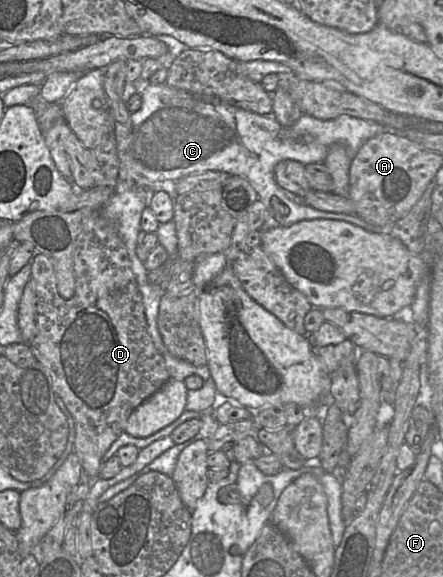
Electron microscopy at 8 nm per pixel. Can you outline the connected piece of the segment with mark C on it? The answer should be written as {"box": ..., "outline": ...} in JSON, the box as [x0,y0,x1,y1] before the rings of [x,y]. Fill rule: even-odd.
{"box":[99,83,387,465],"outline":[[[166,83],[148,84],[145,88],[141,88],[140,95],[141,108],[130,115],[132,132],[127,152],[120,153],[119,179],[115,186],[115,193],[99,209],[99,213],[109,223],[114,223],[128,251],[132,271],[143,297],[148,332],[156,349],[164,357],[170,379],[184,381],[191,375],[198,375],[205,383],[198,390],[188,390],[186,411],[173,423],[153,435],[135,438],[123,432],[104,454],[102,465],[116,455],[123,446],[134,445],[141,450],[161,438],[170,436],[172,431],[183,422],[211,413],[214,411],[211,408],[217,394],[209,367],[207,365],[196,367],[171,355],[158,330],[159,304],[166,293],[165,287],[153,285],[148,281],[148,271],[136,255],[136,245],[141,232],[141,215],[148,207],[150,198],[147,183],[165,180],[176,182],[185,176],[205,171],[221,171],[229,176],[240,176],[252,185],[258,198],[265,205],[265,220],[260,232],[313,219],[345,221],[372,233],[384,233],[386,230],[384,227],[366,222],[355,214],[321,211],[308,206],[302,203],[302,197],[295,196],[280,187],[274,178],[274,167],[280,161],[294,160],[303,165],[323,163],[329,147],[335,143],[343,145],[353,158],[367,140],[387,131],[383,125],[348,115],[341,115],[332,120],[320,120],[302,113],[292,126],[283,127],[273,115],[258,115],[223,103],[215,97],[196,95],[168,86]],[[273,203],[283,203],[289,207],[289,214],[286,216],[277,214],[272,208]]]}

